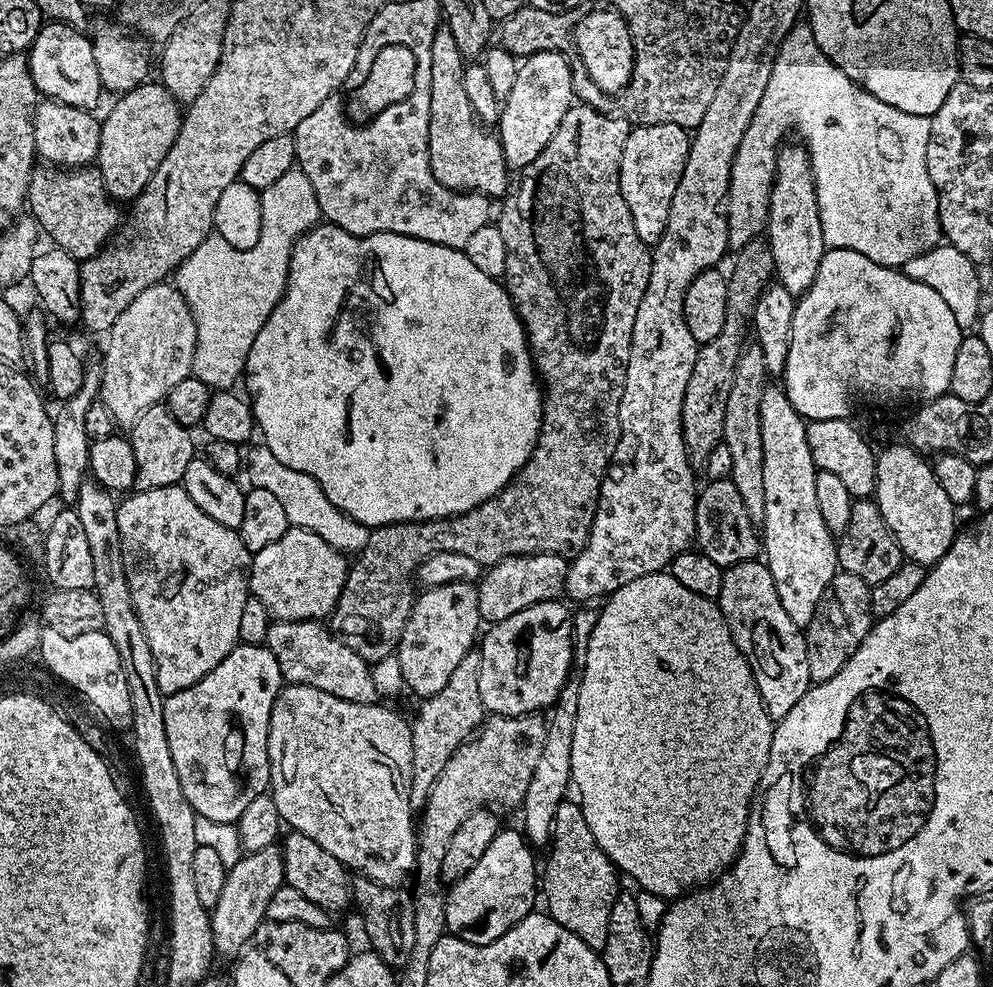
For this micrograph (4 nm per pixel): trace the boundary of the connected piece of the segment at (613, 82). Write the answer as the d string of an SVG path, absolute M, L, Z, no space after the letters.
M608 6L596 8L575 21L570 36L580 55L580 64L592 79L593 86L604 92L619 94L630 82L634 70L634 42L628 23L620 17L619 12Z

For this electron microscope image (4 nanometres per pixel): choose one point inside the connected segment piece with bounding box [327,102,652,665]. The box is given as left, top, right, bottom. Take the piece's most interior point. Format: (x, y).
(576, 270)

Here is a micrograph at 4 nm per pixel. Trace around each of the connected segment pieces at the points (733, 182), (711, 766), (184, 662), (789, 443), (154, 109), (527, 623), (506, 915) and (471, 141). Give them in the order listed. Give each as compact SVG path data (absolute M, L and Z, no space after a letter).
M797 22L786 34L784 41L780 43L780 49L774 62L774 70L770 70L770 82L766 82L766 90L762 94L762 102L758 102L758 110L754 110L754 118L750 118L750 126L746 134L742 134L742 142L736 151L736 157L732 163L730 174L730 186L728 187L728 199L726 201L726 215L728 217L728 243L733 249L738 250L749 240L757 239L765 231L768 222L768 207L770 206L770 194L772 193L772 180L776 177L776 154L780 150L782 141L785 139L784 132L793 128L800 132L799 139L808 149L808 157L812 163L812 173L816 183L818 194L818 210L822 218L822 234L828 248L845 248L854 250L858 254L866 254L870 262L878 262L887 268L900 268L910 258L922 254L926 250L935 248L941 243L940 211L938 210L938 194L934 190L934 182L930 182L930 170L926 170L926 142L930 142L930 119L918 114L906 114L906 110L898 110L870 94L866 89L855 84L846 73L834 62L830 62L828 55L821 50L812 36L811 27L807 23Z
M665 570L634 578L634 582L626 582L626 586L612 593L603 604L604 609L599 609L588 649L582 658L584 672L579 673L578 719L574 722L574 750L570 754L574 792L577 792L575 795L580 809L582 814L586 814L586 822L598 846L602 846L617 869L625 877L628 875L634 883L640 884L636 886L645 892L653 892L665 898L679 898L697 886L715 881L718 874L729 867L740 853L752 809L752 798L756 795L762 770L770 758L774 721L764 708L754 674L730 634L719 603L694 594L694 590L686 590L682 582L672 577L671 571Z
M174 484L145 492L133 491L125 495L118 504L118 534L122 538L122 562L126 570L126 582L130 582L130 598L134 598L134 606L142 622L142 630L146 630L146 642L150 642L150 654L154 654L158 690L164 697L173 696L178 690L186 690L194 686L194 682L198 682L207 672L214 670L214 666L218 666L222 658L226 658L226 654L230 654L230 650L236 647L240 638L238 625L242 619L242 606L246 606L250 595L248 577L252 566L252 556L246 550L237 529L222 526L222 522L214 522L214 518L202 514L202 510L194 506L194 498L186 494L184 487Z
M765 387L760 399L760 425L762 426L762 483L766 489L762 556L774 578L774 586L778 590L778 598L786 609L786 614L790 614L790 619L804 630L807 629L810 618L814 618L814 610L818 610L818 602L826 586L830 586L830 582L836 577L837 537L826 526L826 521L818 510L818 497L814 491L818 469L814 458L810 458L810 446L806 446L807 423L804 417L796 413L783 387Z
M145 82L115 97L112 109L100 120L98 154L94 164L100 169L109 196L117 202L131 202L142 194L146 182L170 154L182 119L182 105L159 82Z
M560 600L538 602L534 606L526 606L526 610L518 610L518 614L510 614L510 618L495 621L489 627L492 629L483 633L478 644L478 694L484 703L485 713L493 716L527 716L551 709L573 671L574 612L567 606Z
M501 830L470 874L447 889L448 932L471 944L489 944L533 911L532 903L538 900L538 860L536 864L532 855L533 849L524 839L523 831Z
M447 26L437 28L434 42L430 42L430 170L439 184L454 192L500 198L509 191L510 169L502 154L499 135L488 133L491 131L477 120L470 98L466 98L462 83L465 67L466 61L462 50L458 50L458 42L454 42L454 34L450 34Z

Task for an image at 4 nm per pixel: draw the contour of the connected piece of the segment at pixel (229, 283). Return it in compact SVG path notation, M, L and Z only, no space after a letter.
M299 166L286 170L286 174L282 174L282 178L274 182L274 186L263 189L262 199L264 217L258 246L250 250L238 250L230 246L226 238L213 234L204 239L202 246L198 246L198 250L194 250L190 258L180 263L174 273L175 286L186 298L196 323L196 353L192 363L192 375L206 382L213 390L231 389L232 383L241 379L246 358L250 354L250 346L254 346L258 330L262 330L266 318L270 318L274 306L278 306L284 293L290 258L297 238L315 228L322 220L318 198L314 198L314 186L310 186L310 178L302 174Z

